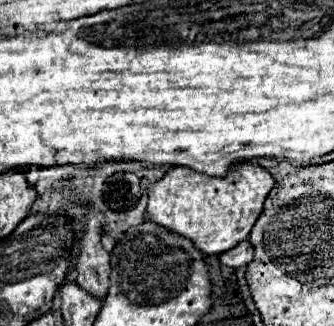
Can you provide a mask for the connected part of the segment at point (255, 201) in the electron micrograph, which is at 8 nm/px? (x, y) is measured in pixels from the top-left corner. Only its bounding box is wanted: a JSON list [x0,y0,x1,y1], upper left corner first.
[146,162,276,254]

